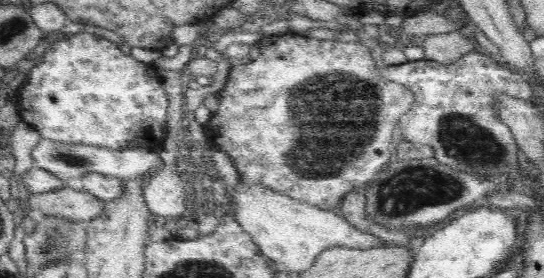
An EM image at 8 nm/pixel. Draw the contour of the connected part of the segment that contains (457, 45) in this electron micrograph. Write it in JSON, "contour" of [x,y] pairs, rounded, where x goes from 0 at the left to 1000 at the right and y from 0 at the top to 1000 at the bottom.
{"contour":[[[846,108],[787,129],[776,155],[783,216],[827,234],[855,191],[871,183],[871,144]]]}

